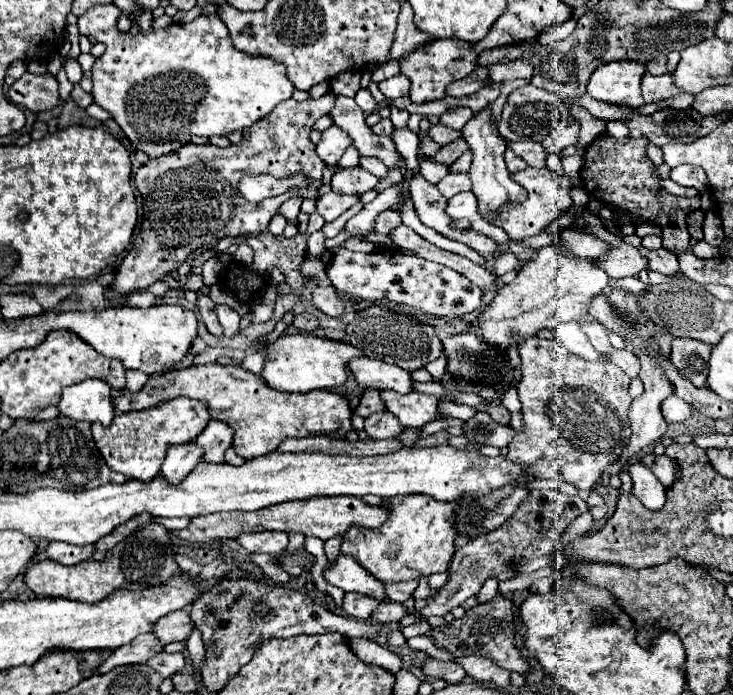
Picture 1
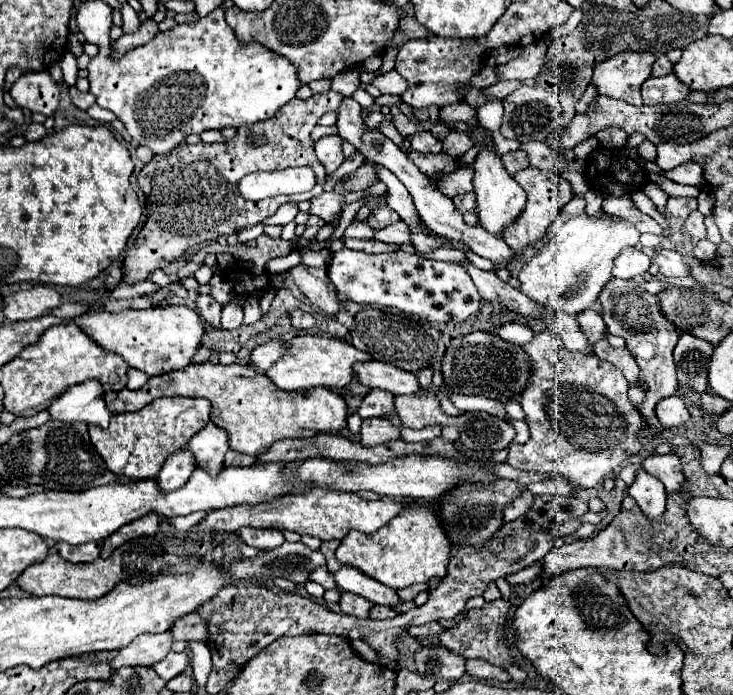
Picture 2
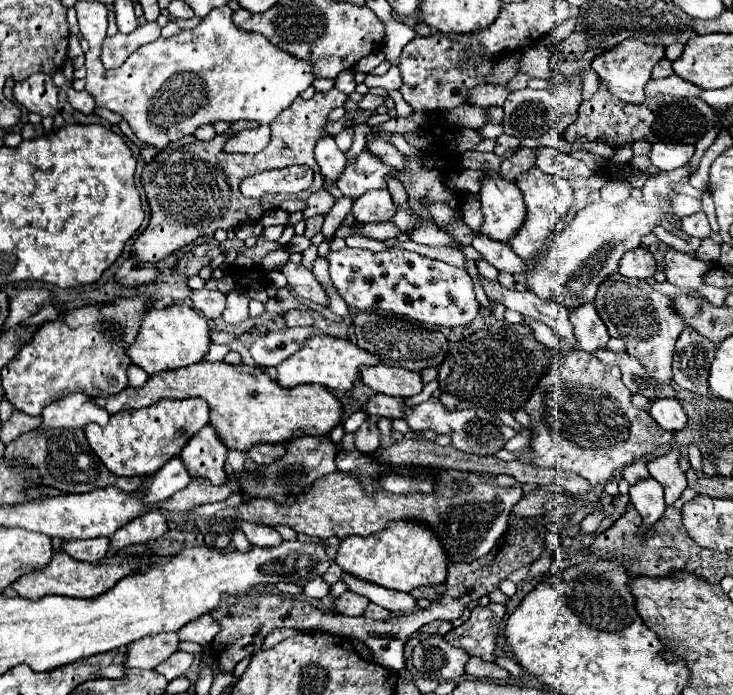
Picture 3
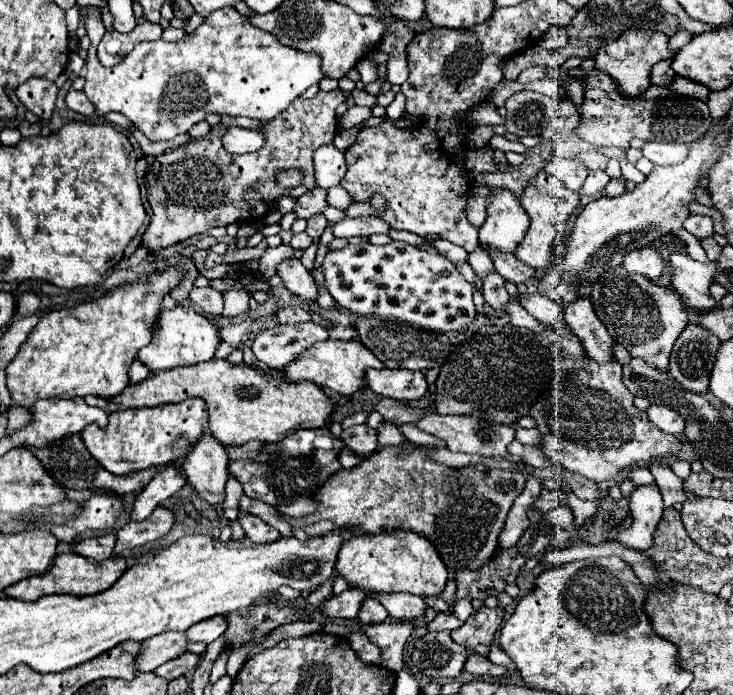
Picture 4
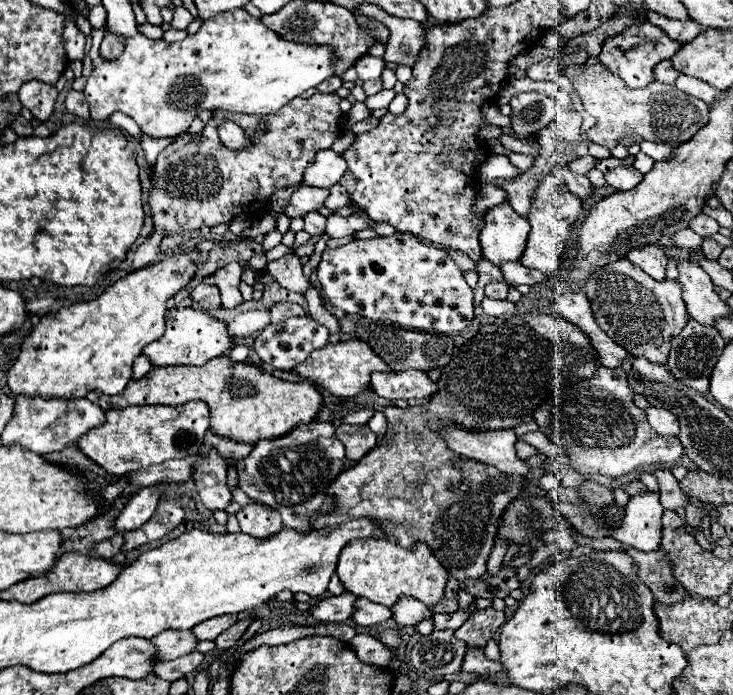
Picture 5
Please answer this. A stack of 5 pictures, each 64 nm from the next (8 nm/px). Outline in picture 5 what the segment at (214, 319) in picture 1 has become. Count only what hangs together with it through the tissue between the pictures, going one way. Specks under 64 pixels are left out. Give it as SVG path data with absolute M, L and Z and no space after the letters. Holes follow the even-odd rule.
M198 284L192 290L192 300L198 302L202 308L218 308L220 306L220 292L216 286L210 284Z

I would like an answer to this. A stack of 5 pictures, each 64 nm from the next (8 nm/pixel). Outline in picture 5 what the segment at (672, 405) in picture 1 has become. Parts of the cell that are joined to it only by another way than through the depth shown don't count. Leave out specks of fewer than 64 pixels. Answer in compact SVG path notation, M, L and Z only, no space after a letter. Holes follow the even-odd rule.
M650 406L650 408L646 410L646 414L648 414L648 424L650 424L658 434L674 434L674 436L676 436L676 432L680 430L676 416L670 414L668 410Z

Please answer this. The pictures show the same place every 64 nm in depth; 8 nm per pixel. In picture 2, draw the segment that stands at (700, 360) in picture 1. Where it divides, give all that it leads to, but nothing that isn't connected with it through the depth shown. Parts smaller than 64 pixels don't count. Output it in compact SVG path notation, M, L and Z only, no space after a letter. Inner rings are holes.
M682 332L674 348L678 382L686 384L698 394L704 394L708 390L708 364L712 352L714 352L712 344L696 336L690 336L688 332Z

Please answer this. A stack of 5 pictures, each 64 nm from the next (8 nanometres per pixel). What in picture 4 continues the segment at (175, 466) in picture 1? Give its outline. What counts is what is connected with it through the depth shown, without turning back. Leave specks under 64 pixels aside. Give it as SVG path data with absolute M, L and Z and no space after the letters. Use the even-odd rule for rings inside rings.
M172 466L158 472L150 480L150 484L136 496L128 522L146 520L158 504L162 504L166 498L174 496L184 484L186 484L186 476L180 476L180 472L176 472L176 468L172 468Z

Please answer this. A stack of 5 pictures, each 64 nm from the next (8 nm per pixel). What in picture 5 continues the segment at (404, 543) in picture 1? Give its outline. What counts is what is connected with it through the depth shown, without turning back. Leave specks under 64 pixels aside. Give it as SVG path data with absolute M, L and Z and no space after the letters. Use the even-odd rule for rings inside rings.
M352 540L340 554L336 574L348 592L384 604L390 610L402 596L412 596L428 608L436 606L444 598L444 586L448 580L448 572L432 556L430 548L418 544L414 550L406 550L388 540Z

